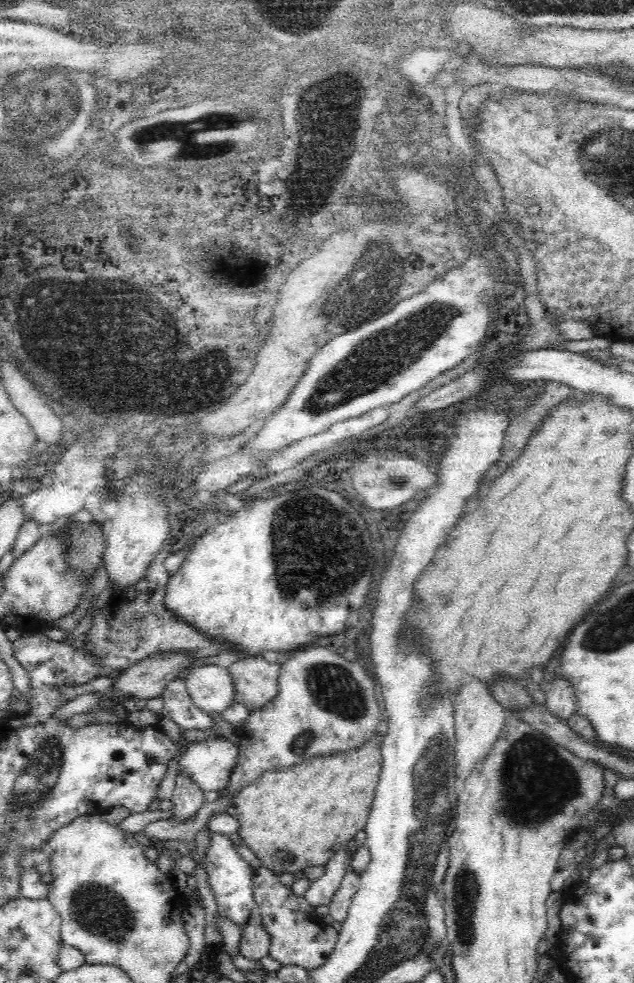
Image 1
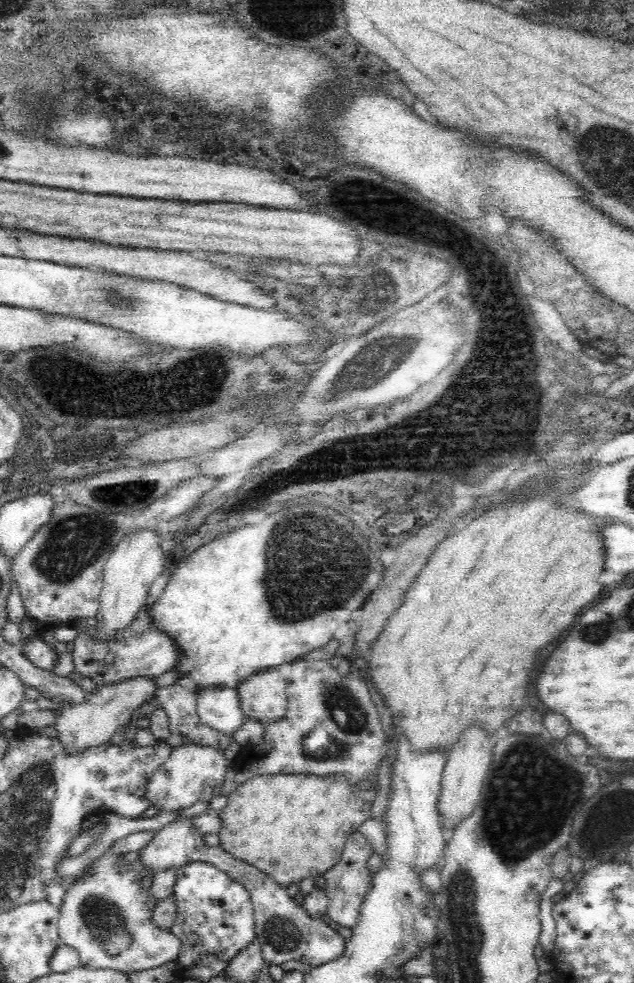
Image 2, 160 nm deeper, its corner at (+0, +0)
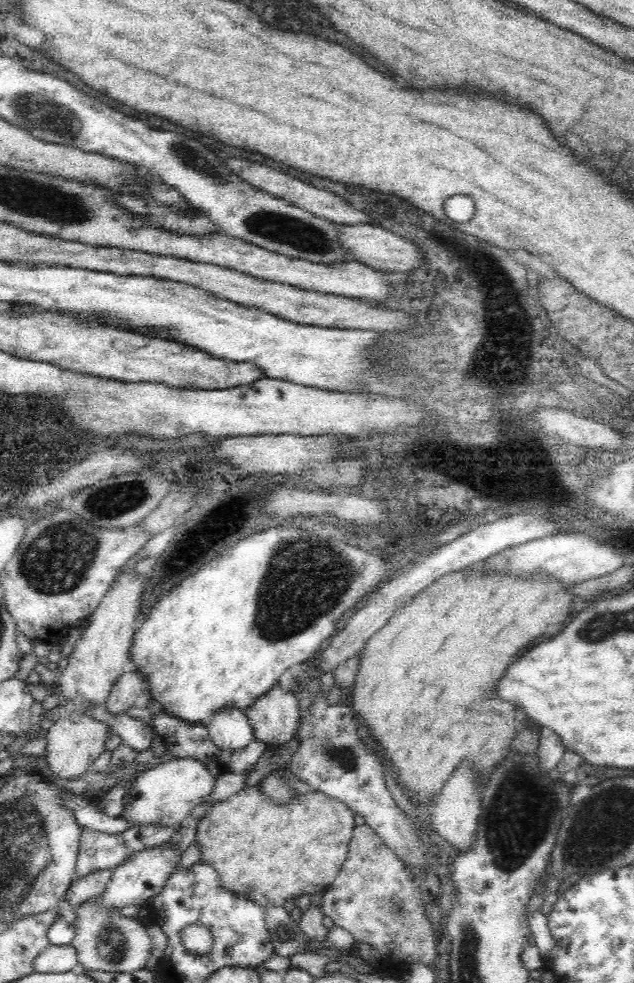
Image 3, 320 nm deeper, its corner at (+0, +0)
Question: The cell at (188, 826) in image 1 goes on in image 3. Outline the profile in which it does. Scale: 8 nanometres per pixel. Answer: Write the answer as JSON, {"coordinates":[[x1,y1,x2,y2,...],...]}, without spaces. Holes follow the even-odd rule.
{"coordinates":[[82,828,74,876,70,885,66,888,66,892,62,894,62,898,60,898,55,905,55,922,64,920,64,914,61,914,59,904,62,901,69,903,67,892,72,890,75,882,78,882,82,878,98,870,112,870,127,854,128,852,125,851,125,844,122,843,120,837]]}

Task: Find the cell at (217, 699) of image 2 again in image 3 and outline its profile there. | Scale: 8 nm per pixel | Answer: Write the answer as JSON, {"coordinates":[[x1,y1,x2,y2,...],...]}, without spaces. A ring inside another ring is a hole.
{"coordinates":[[236,707,218,709,214,716,205,722,205,726,212,743,230,754,256,745,253,726,249,723,246,713]]}

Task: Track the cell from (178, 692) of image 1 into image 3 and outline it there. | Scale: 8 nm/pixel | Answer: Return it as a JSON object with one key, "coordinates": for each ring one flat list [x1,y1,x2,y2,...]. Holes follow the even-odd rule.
{"coordinates":[[153,703,151,707,155,712,154,730,164,739,166,750,170,752,172,758,190,758,202,763,202,765,208,769,208,772,210,772,210,776,214,777,215,782,219,776,228,773,231,754,212,743,212,739,210,739,208,729,204,726,204,723,188,723,176,719,168,715,168,713,156,703]]}

